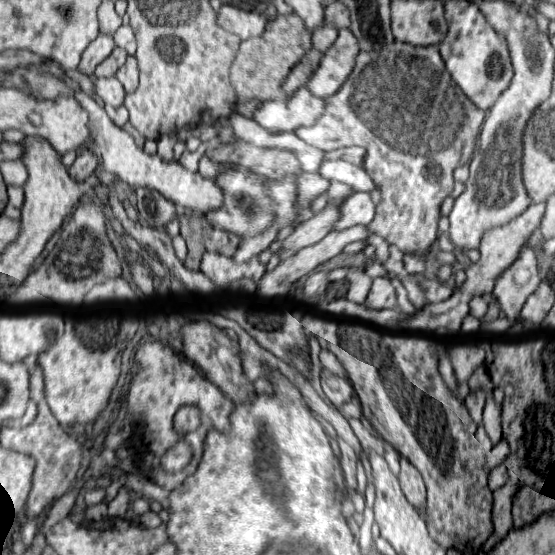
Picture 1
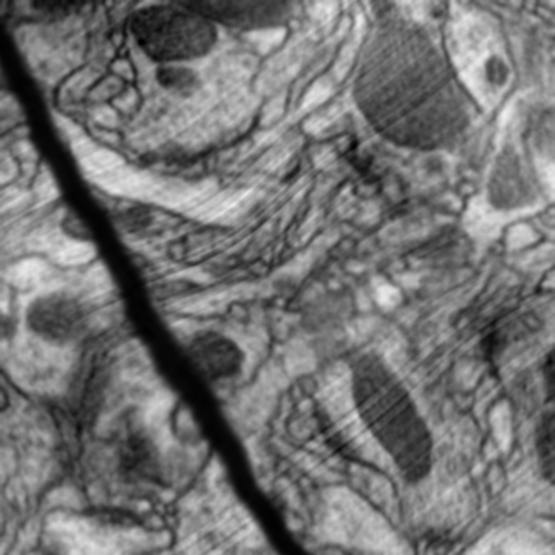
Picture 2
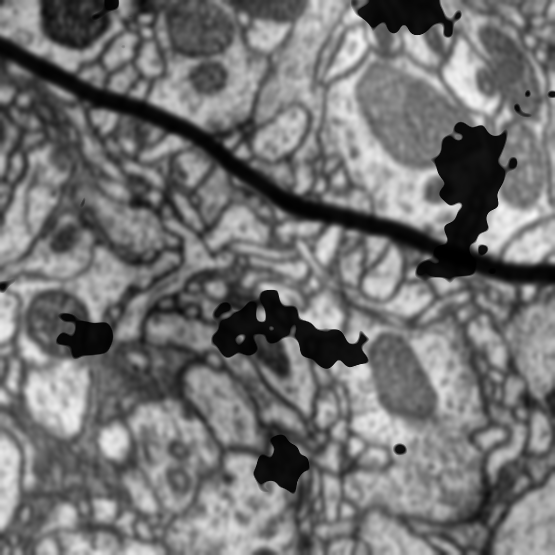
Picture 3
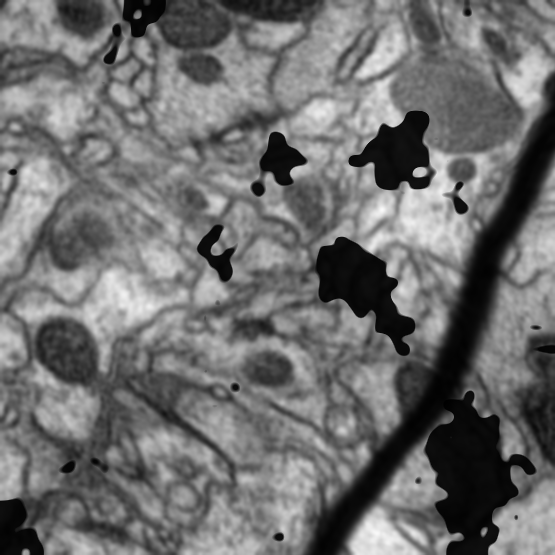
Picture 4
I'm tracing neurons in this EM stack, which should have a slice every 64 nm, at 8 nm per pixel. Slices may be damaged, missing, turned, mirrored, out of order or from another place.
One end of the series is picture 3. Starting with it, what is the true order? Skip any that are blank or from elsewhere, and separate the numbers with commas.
3, 4, 1, 2

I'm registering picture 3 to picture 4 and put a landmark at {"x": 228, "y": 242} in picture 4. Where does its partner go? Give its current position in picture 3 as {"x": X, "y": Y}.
{"x": 203, "y": 212}

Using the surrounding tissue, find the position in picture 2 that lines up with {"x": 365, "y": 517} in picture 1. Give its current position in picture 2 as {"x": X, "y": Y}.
{"x": 307, "y": 535}

